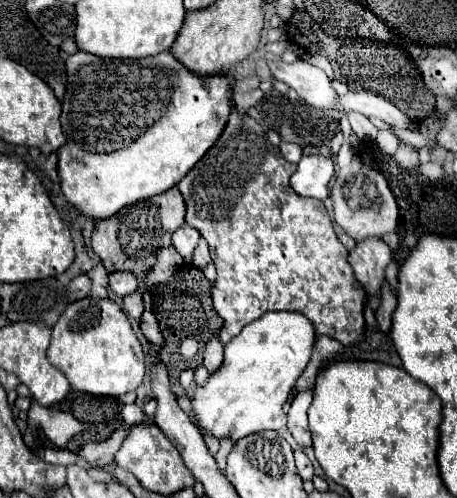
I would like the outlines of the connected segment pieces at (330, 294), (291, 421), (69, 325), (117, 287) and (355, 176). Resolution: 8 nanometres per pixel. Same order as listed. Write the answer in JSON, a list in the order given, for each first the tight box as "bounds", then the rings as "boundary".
[{"bounds":[176,107,366,345],"boundary":[[[232,107],[230,119],[218,141],[176,185],[186,203],[186,223],[198,229],[208,241],[218,271],[216,283],[212,285],[212,303],[224,319],[224,329],[219,332],[222,345],[238,335],[244,325],[256,321],[266,311],[278,309],[304,313],[314,323],[318,335],[334,337],[344,345],[362,339],[362,307],[366,293],[354,277],[354,269],[348,263],[348,251],[338,241],[324,203],[300,197],[290,187],[294,171],[296,165],[288,163],[278,147],[270,145],[268,151],[268,139],[260,123],[250,115],[238,113],[238,107]]]},{"bounds":[288,391,312,447],"boundary":[[[312,391],[298,393],[288,411],[288,429],[290,429],[292,437],[296,439],[296,443],[304,445],[304,447],[312,445],[310,431],[308,431],[308,415],[306,415],[310,403],[312,403]]]},{"bounds":[46,297,146,397],"boundary":[[[86,297],[70,303],[52,327],[52,341],[46,355],[48,361],[66,375],[72,389],[92,395],[118,397],[134,391],[146,371],[142,345],[126,313],[110,299]]]},{"bounds":[110,273,138,297],"boundary":[[[112,273],[110,275],[110,289],[118,297],[126,297],[126,295],[134,293],[136,287],[138,287],[138,281],[134,281],[134,275],[130,275],[130,273]]]},{"bounds":[330,145,398,241],"boundary":[[[344,145],[338,153],[338,177],[332,187],[330,199],[334,203],[334,219],[336,223],[356,241],[364,241],[370,237],[382,237],[386,233],[394,233],[398,227],[398,205],[388,187],[386,177],[362,163],[356,153],[348,145]]]}]

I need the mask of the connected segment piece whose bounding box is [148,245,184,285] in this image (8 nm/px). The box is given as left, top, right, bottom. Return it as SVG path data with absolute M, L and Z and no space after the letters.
M172 245L160 249L158 255L156 255L154 271L150 271L148 283L150 283L150 285L154 285L154 283L164 283L182 263L184 263L184 259L178 255L178 251L176 251Z

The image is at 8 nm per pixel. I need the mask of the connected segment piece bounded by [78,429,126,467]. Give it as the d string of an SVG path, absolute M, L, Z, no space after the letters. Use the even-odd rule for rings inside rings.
M118 429L118 431L114 433L114 437L110 437L108 441L104 441L104 443L90 443L90 445L86 445L84 449L80 449L78 455L80 455L86 463L90 463L90 465L104 467L104 465L108 465L110 461L114 461L114 455L116 455L116 451L120 449L124 437L126 437L126 429Z

